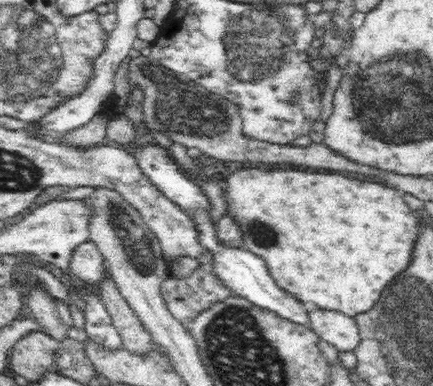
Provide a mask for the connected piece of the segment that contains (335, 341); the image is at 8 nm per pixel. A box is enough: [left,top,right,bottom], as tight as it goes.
[308,307,360,353]

